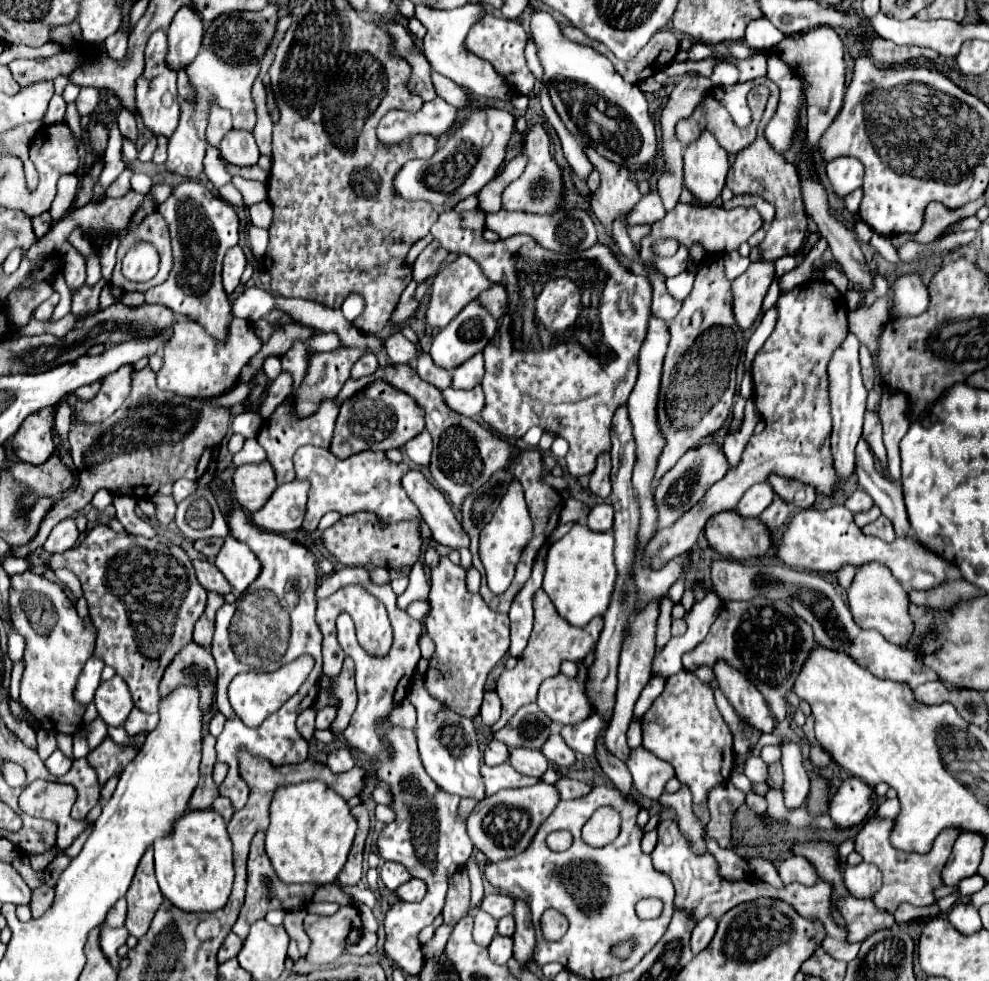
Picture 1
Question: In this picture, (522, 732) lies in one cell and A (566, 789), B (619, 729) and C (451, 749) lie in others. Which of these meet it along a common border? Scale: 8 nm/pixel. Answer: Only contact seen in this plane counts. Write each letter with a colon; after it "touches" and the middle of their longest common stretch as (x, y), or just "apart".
A: apart
B: apart
C: apart

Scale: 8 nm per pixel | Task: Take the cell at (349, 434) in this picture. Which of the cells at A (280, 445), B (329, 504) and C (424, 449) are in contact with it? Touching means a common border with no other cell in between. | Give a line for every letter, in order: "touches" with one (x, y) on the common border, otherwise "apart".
A: touches (335, 424)
B: touches (353, 454)
C: touches (412, 438)

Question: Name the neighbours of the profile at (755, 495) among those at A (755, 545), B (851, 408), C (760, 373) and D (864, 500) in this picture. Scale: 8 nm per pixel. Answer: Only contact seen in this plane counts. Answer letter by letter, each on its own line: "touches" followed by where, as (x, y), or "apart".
A: touches (745, 515)
B: apart
C: touches (747, 490)
D: apart

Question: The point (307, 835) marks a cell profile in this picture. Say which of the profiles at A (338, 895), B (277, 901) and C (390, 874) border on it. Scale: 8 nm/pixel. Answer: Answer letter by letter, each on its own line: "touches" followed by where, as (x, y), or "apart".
A: touches (325, 883)
B: touches (275, 871)
C: apart

